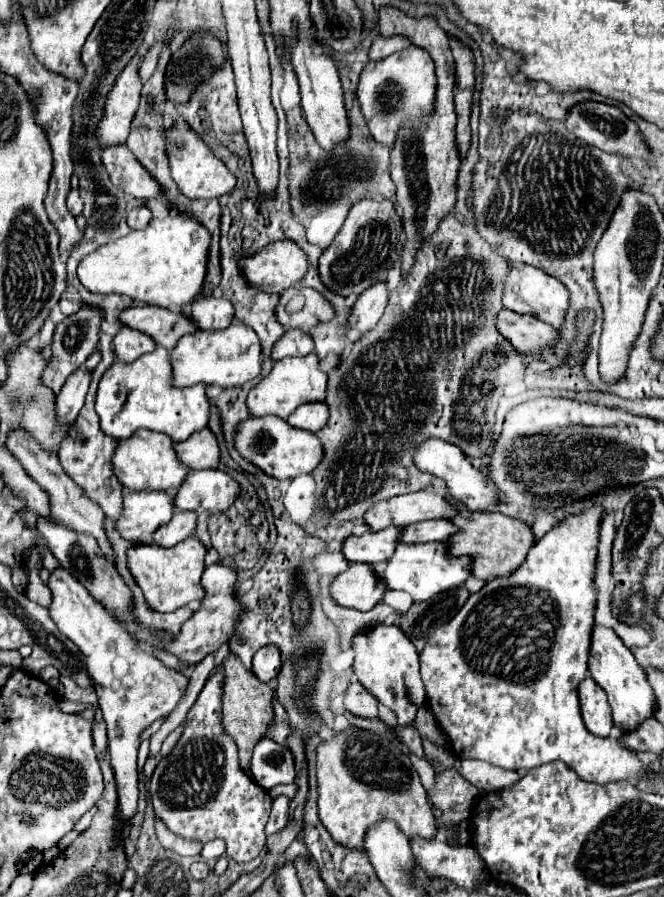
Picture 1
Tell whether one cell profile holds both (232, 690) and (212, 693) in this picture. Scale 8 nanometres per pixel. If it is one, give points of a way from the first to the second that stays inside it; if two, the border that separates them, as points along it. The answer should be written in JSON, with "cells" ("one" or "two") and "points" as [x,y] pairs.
{"cells":"two","points":[[216,669],[222,671],[224,675],[224,678],[222,679],[223,698],[221,698],[221,702],[223,702],[222,725],[225,729],[225,732]]}

